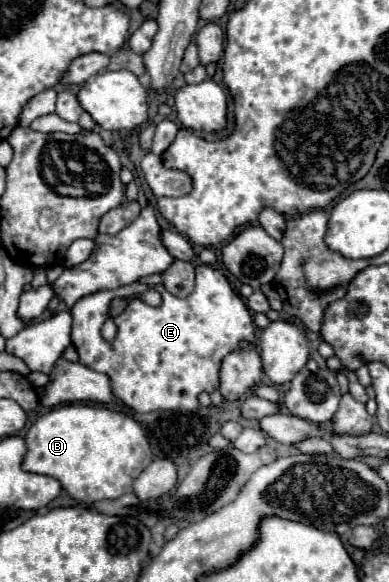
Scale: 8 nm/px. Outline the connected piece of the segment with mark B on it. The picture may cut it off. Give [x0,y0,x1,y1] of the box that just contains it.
[22,405,154,503]

